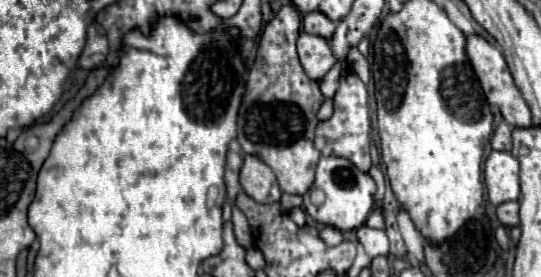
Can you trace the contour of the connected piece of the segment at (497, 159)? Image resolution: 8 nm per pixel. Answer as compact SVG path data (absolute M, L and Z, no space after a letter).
M491 151L491 155L485 161L485 187L493 205L517 201L519 161L507 151Z

